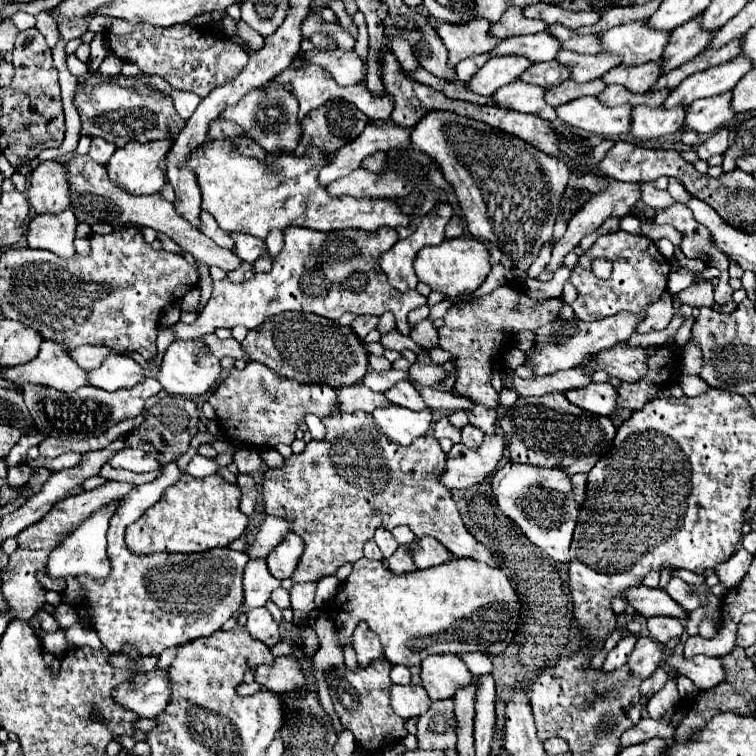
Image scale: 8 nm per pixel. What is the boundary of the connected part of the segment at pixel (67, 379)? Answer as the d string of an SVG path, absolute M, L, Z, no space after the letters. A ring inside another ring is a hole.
M43 340L39 356L27 364L5 368L5 378L17 386L25 382L53 386L61 392L75 392L87 384L87 372L69 356L59 342Z

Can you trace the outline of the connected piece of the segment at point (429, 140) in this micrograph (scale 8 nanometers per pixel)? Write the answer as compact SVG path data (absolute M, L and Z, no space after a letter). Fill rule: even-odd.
M443 110L427 112L413 126L411 144L435 158L455 188L469 232L477 240L493 242L519 270L527 270L553 236L561 194L569 182L567 164L489 124Z

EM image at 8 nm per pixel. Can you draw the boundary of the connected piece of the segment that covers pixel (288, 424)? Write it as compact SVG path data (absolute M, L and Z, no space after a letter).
M247 362L243 370L233 368L223 384L211 394L209 404L217 414L219 426L223 426L225 440L257 446L257 450L291 444L295 440L295 430L307 414L325 418L341 412L341 404L333 388L327 388L325 384L299 384L295 380L279 378L259 362Z

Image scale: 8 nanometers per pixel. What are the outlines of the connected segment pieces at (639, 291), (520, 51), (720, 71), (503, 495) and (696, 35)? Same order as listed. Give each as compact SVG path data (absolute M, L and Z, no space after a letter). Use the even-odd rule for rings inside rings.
M621 230L603 234L583 256L579 256L579 262L569 278L571 284L577 286L577 292L579 292L571 308L575 310L575 316L585 322L613 316L619 310L639 312L649 302L659 300L659 296L665 292L667 274L669 274L669 260L661 256L653 240L645 236L633 236ZM595 258L605 258L613 264L613 272L607 280L601 280L591 272L591 264Z
M547 30L531 36L511 36L501 40L499 46L495 46L489 56L523 56L531 62L547 62L553 60L559 52L559 42L555 36L551 36Z
M737 56L729 64L721 64L715 68L709 68L705 72L697 72L689 78L685 78L663 102L663 108L687 108L699 98L711 98L715 94L723 94L727 90L733 90L735 84L741 80L743 74L751 70L751 60L745 56Z
M503 464L489 480L501 512L553 560L569 562L569 544L579 518L579 504L571 496L571 478L561 468L539 468L531 464Z
M701 16L675 28L669 34L667 46L665 46L663 56L659 60L661 62L661 74L671 72L673 68L685 64L687 60L691 60L693 56L703 52L703 48L709 44L709 40L711 40L711 32L701 30Z

